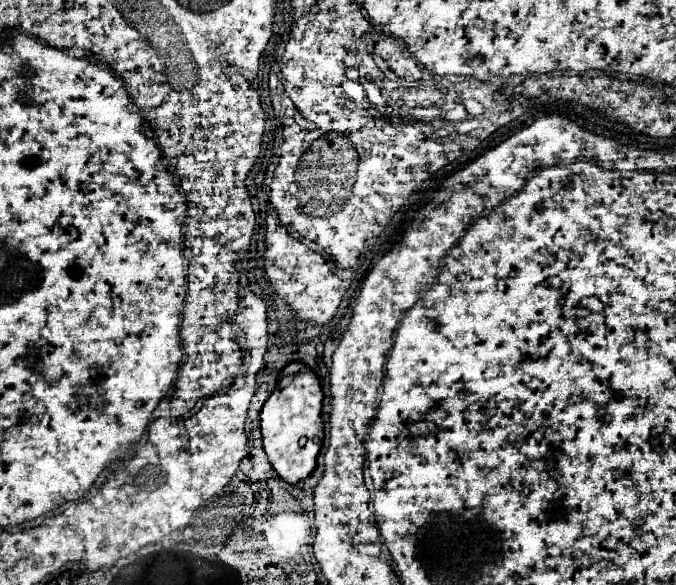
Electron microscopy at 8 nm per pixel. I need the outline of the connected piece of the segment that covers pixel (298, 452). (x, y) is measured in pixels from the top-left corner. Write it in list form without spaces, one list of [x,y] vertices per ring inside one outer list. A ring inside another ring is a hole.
[[[294,361],[284,367],[282,375],[294,375],[292,383],[286,387],[276,387],[274,393],[262,407],[260,413],[260,427],[262,427],[262,441],[264,451],[268,455],[270,465],[276,473],[288,481],[298,483],[300,479],[308,477],[316,467],[316,457],[322,447],[324,439],[324,425],[322,425],[322,403],[324,393],[318,375],[306,367],[306,363]],[[300,437],[306,437],[306,445],[300,445]]]

